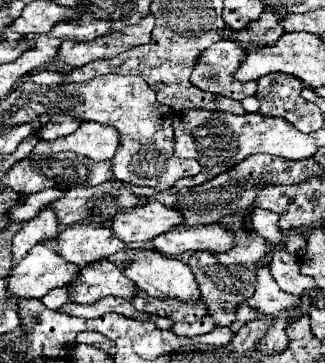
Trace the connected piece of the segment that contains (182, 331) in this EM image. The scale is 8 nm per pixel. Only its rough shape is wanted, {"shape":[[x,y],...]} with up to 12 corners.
{"shape":[[209,316],[193,324],[173,324],[171,332],[189,338],[215,330]]}

